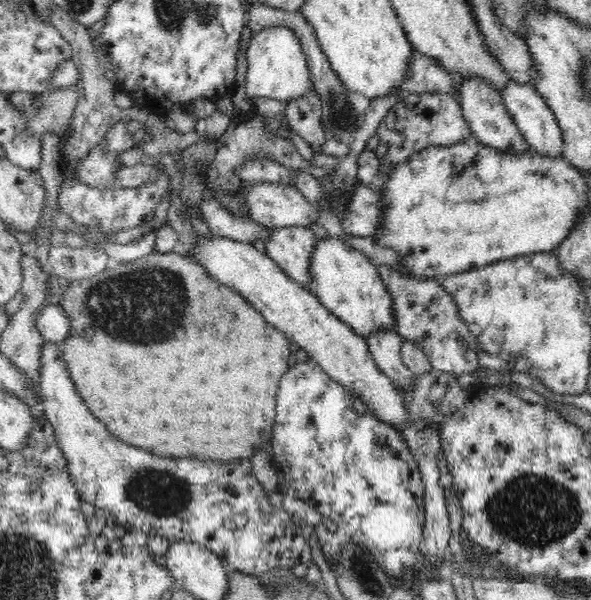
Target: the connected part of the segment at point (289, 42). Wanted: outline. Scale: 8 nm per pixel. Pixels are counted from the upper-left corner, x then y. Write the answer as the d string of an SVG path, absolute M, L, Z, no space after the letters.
M270 26L256 32L249 42L246 58L245 91L248 96L276 99L286 104L290 99L304 98L312 87L304 45L286 26Z

